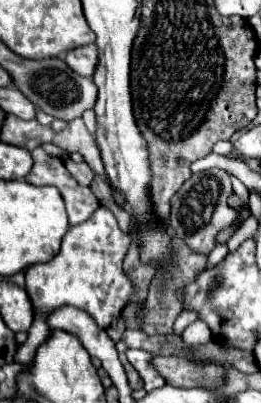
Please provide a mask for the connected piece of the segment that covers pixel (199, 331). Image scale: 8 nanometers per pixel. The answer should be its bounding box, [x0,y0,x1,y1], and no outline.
[181,321,213,345]

